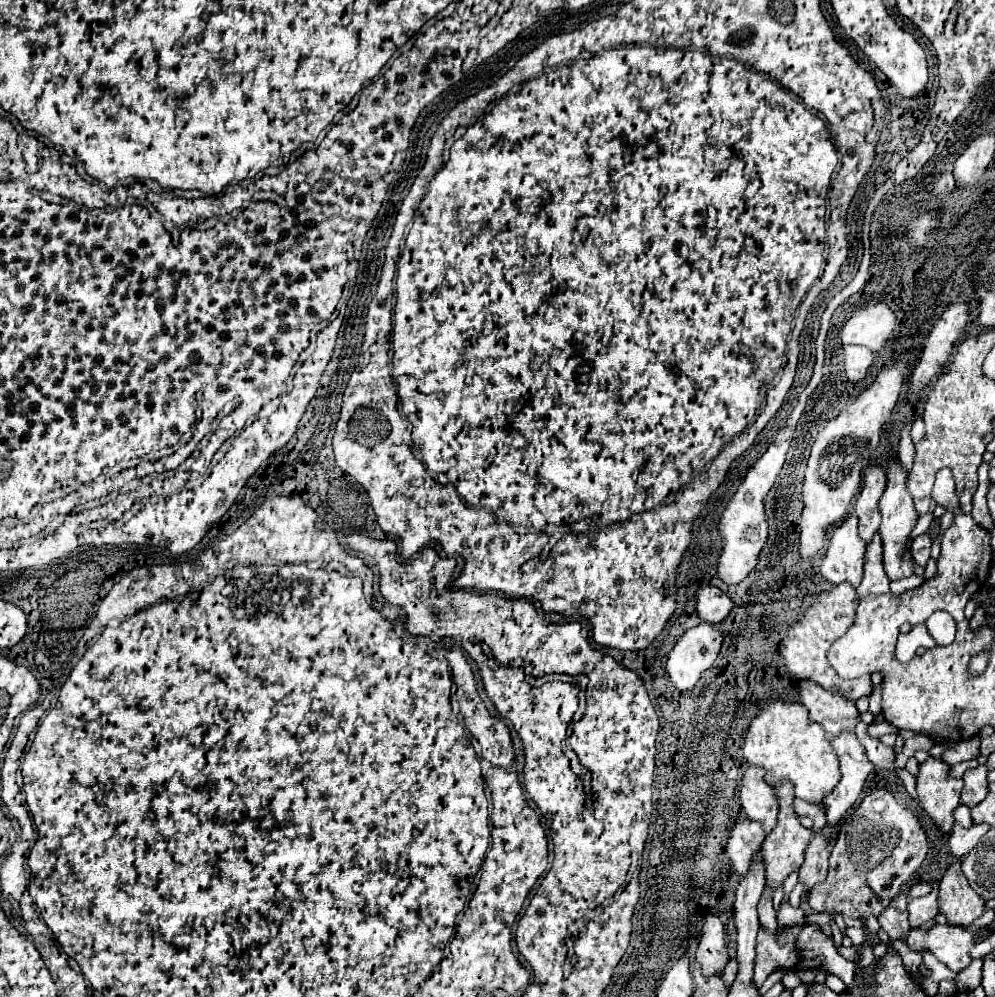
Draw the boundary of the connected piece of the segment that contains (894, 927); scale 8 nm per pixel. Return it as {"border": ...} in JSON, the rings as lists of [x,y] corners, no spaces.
{"border":[[[890,905],[888,909],[884,909],[880,913],[878,923],[888,933],[890,939],[902,939],[904,933],[908,933],[908,929],[910,929],[908,913],[906,911],[898,911],[894,905]]]}

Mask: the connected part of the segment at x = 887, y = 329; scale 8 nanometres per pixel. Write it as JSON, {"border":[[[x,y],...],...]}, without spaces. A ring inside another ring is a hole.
{"border":[[[884,303],[864,307],[848,317],[840,329],[840,341],[844,345],[864,345],[870,351],[882,349],[896,327],[896,315]]]}

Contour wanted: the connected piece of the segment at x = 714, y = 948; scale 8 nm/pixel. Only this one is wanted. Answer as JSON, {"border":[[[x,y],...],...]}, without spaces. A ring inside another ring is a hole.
{"border":[[[706,915],[704,919],[704,927],[696,949],[696,961],[704,975],[718,973],[728,963],[724,925],[718,919],[718,915]]]}

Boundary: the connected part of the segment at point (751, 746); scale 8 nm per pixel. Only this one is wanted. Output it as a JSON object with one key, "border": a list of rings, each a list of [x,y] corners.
{"border":[[[770,703],[750,723],[742,745],[742,753],[748,763],[756,763],[766,769],[766,781],[770,785],[778,781],[792,781],[796,797],[806,799],[810,803],[822,803],[824,795],[830,793],[832,787],[836,787],[836,783],[840,781],[838,757],[830,741],[826,739],[824,729],[808,721],[808,709],[804,709],[804,705],[800,703]]]}

